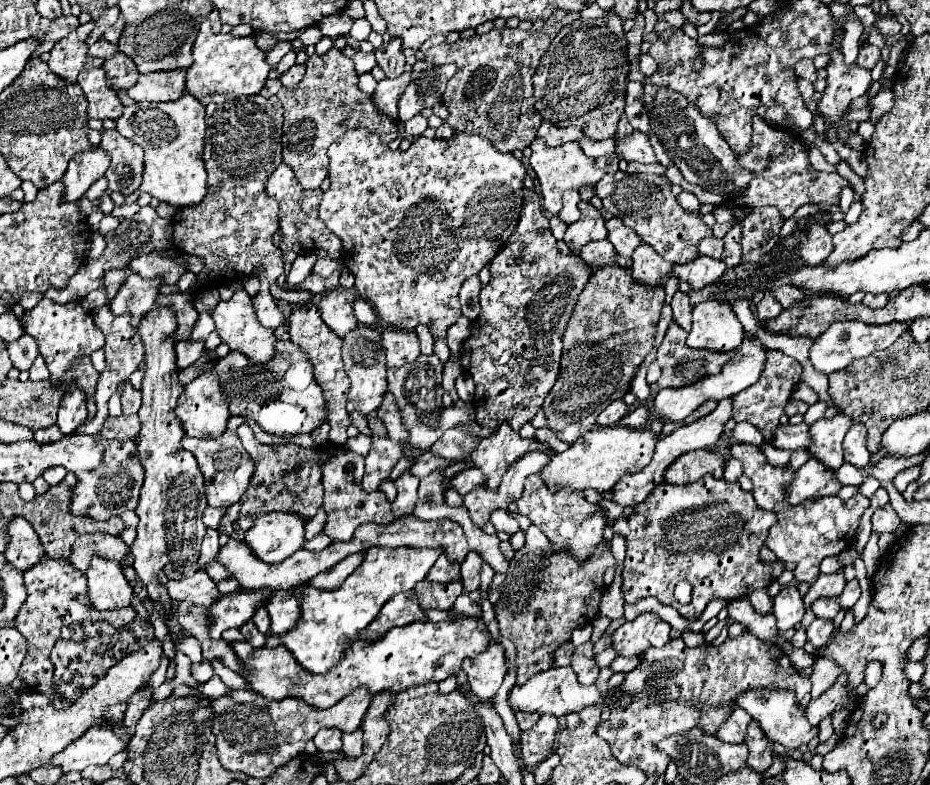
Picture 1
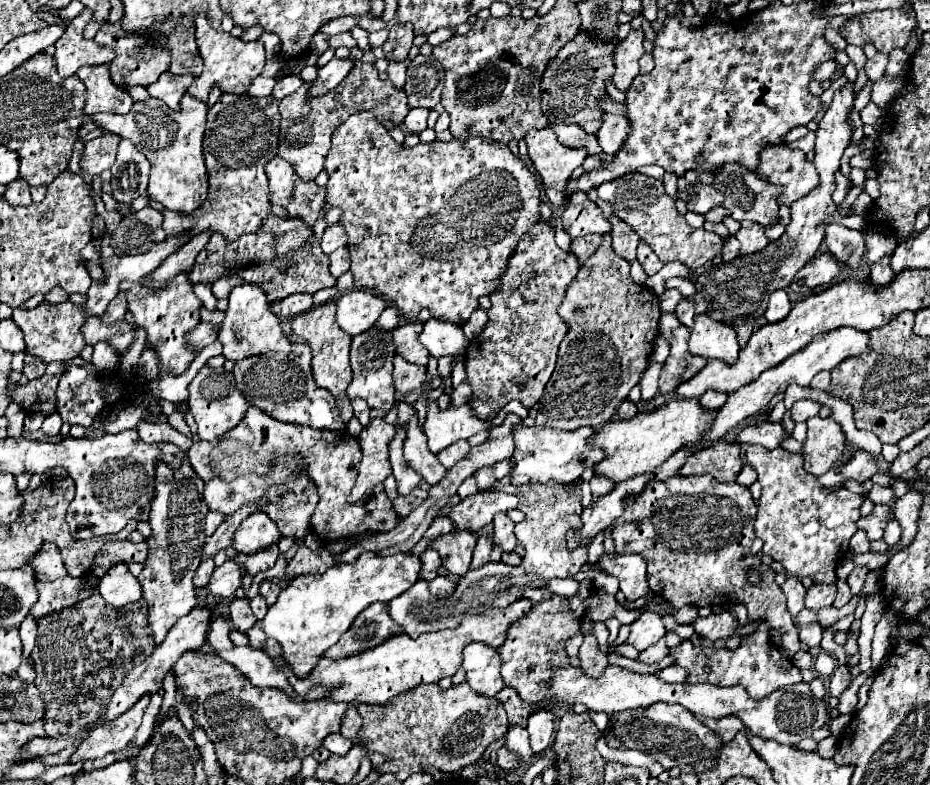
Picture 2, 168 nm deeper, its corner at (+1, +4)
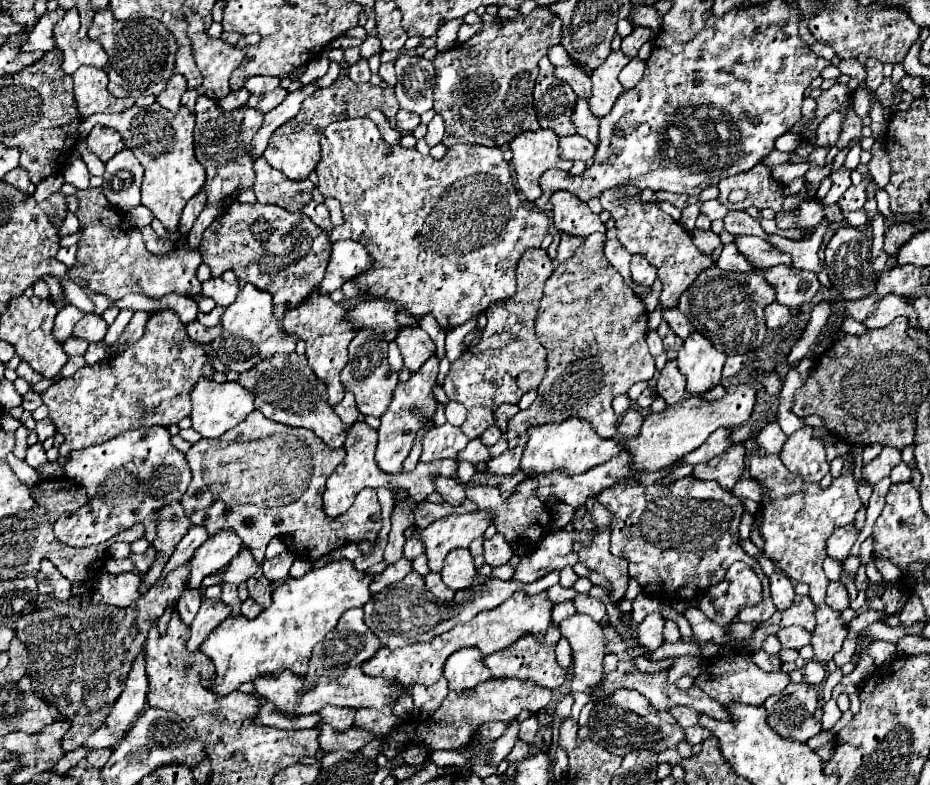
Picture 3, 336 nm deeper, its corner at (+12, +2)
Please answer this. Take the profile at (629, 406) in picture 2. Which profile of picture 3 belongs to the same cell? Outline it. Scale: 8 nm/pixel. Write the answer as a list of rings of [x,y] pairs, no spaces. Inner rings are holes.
[[[629,408],[627,412],[625,412],[625,416],[621,418],[621,422],[619,422],[619,436],[623,436],[623,438],[631,438],[631,436],[637,436],[639,434],[639,430],[641,430],[641,422],[643,422],[643,412],[639,412],[639,410],[635,410],[635,408]]]

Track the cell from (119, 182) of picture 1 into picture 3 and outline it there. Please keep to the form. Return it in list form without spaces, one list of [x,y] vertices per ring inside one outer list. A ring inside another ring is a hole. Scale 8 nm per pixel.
[[[121,150],[105,164],[103,192],[107,200],[119,210],[127,212],[141,204],[139,186],[143,180],[143,166],[131,150]]]

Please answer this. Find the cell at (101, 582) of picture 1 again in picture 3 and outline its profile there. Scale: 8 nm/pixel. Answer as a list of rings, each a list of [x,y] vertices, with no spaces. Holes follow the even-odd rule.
[[[123,572],[117,576],[101,574],[95,582],[95,590],[101,592],[103,602],[117,608],[127,608],[137,598],[141,598],[139,586],[141,586],[141,576],[133,572]]]

